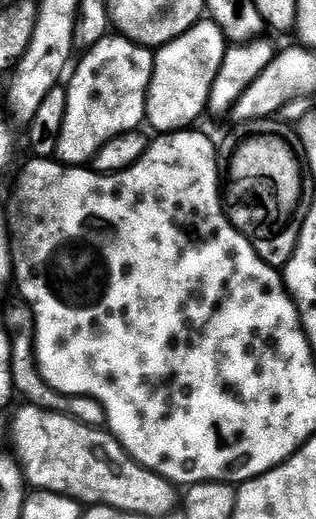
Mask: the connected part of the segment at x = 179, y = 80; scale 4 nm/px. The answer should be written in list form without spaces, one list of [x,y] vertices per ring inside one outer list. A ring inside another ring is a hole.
[[[211,18],[199,20],[193,28],[186,30],[186,34],[155,49],[156,61],[146,102],[147,127],[157,128],[157,133],[167,134],[195,125],[192,123],[200,115],[205,115],[210,90],[214,86],[214,78],[218,78],[225,51],[224,31]]]

